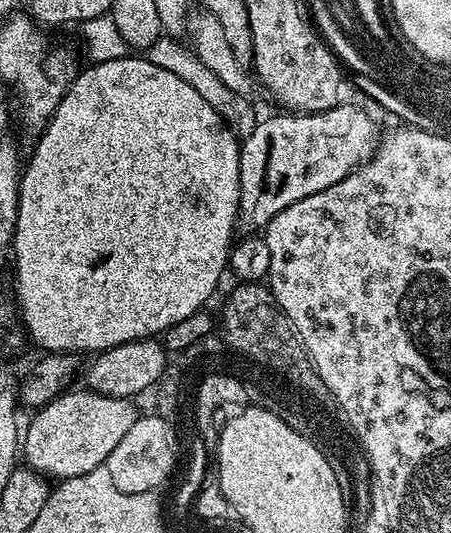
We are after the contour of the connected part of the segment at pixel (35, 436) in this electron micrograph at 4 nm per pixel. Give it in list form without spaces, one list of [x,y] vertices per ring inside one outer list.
[[[69,390],[63,392],[58,398],[54,398],[43,408],[35,409],[32,421],[25,427],[22,432],[22,460],[27,467],[33,472],[40,473],[45,478],[53,478],[57,481],[69,480],[78,474],[86,474],[90,470],[107,465],[110,450],[122,442],[126,435],[126,430],[134,426],[138,418],[138,412],[132,409],[133,401],[131,399],[119,400],[106,394],[98,394],[91,390],[76,392]]]

